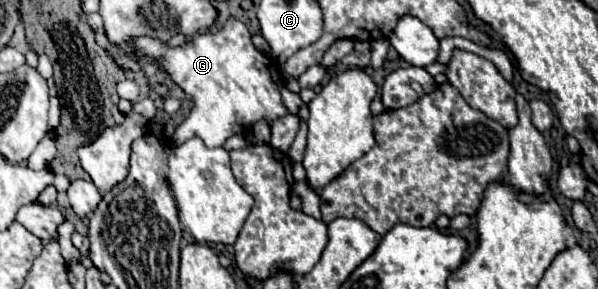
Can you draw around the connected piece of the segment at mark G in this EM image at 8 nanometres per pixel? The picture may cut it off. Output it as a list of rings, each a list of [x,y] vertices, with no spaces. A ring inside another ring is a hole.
[[[228,18],[218,32],[198,34],[190,42],[176,48],[150,36],[132,38],[130,46],[132,52],[126,52],[122,46],[112,46],[112,60],[120,68],[140,72],[142,66],[156,62],[176,86],[192,96],[194,106],[190,116],[176,128],[174,146],[198,136],[208,148],[216,148],[222,146],[226,138],[242,132],[260,118],[272,122],[274,118],[288,114],[280,100],[282,76],[268,68],[276,66],[276,62],[254,48],[246,24],[236,18]]]

